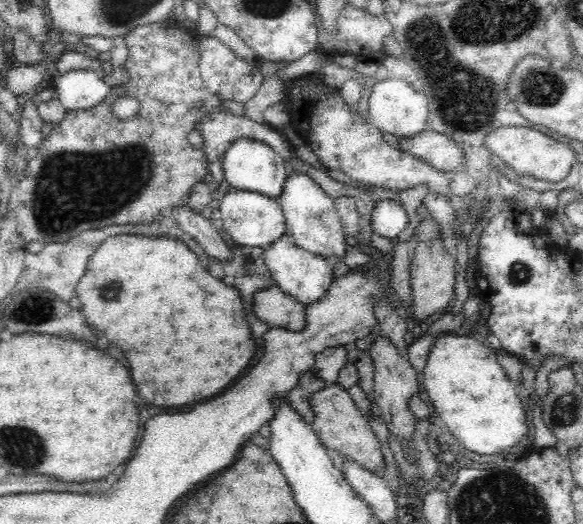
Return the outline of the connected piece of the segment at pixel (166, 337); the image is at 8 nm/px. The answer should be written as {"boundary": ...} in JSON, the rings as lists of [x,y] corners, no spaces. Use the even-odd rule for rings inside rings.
{"boundary":[[[113,235],[95,250],[89,258],[88,269],[77,282],[77,297],[89,326],[103,330],[103,334],[127,354],[137,392],[153,406],[169,408],[203,403],[205,398],[221,394],[247,370],[257,352],[257,343],[251,337],[243,312],[240,290],[213,278],[199,260],[179,238]],[[111,284],[119,286],[119,294],[113,300],[105,300],[103,292],[109,292],[107,286]]]}

